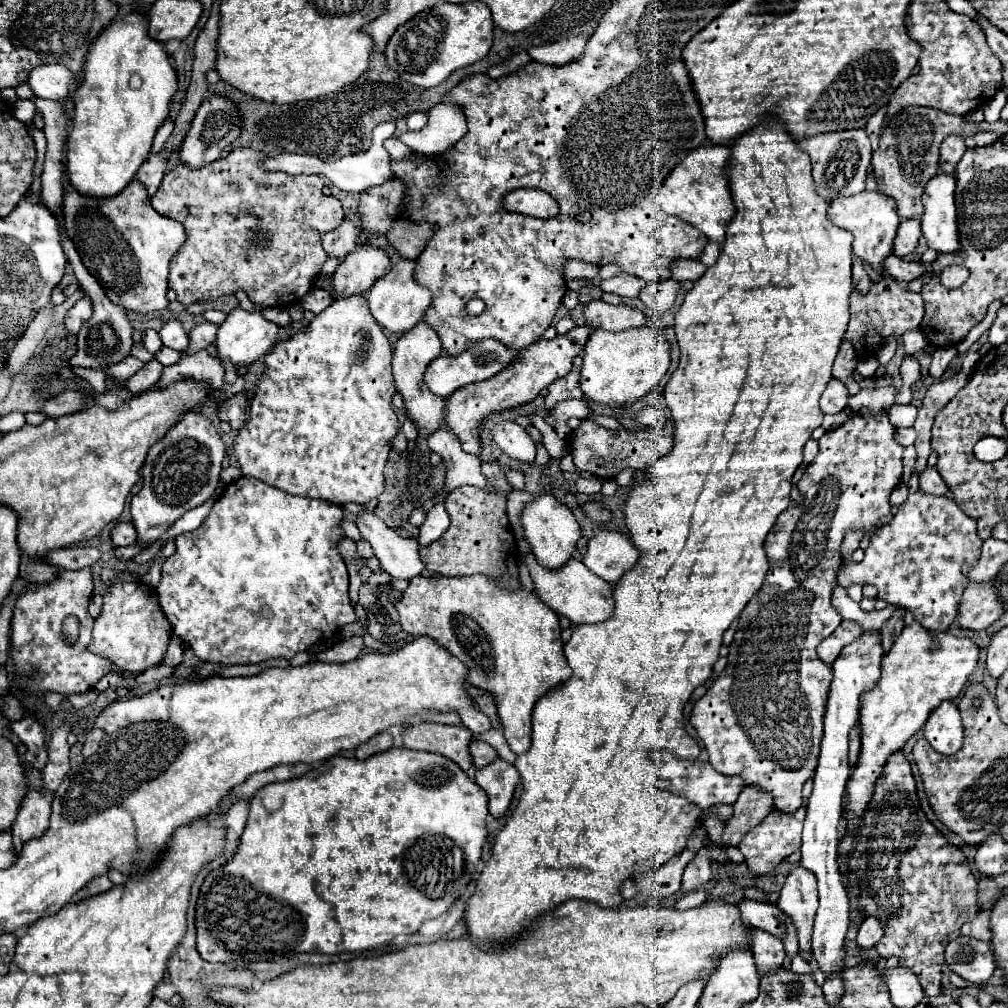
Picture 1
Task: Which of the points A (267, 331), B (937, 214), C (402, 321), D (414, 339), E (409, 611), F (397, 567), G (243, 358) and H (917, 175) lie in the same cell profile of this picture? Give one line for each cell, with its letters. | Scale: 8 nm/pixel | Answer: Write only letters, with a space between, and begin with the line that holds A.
A G
B
C
D
E
F
H

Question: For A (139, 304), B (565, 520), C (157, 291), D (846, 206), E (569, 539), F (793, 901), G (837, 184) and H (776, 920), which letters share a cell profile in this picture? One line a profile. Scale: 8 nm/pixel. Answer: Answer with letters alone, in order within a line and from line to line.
A C
B E
D
F
G
H

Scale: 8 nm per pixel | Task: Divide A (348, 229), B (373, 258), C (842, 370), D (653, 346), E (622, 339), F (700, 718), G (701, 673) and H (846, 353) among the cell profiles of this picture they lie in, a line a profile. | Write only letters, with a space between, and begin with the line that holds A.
A
B
C H
D E
F
G

